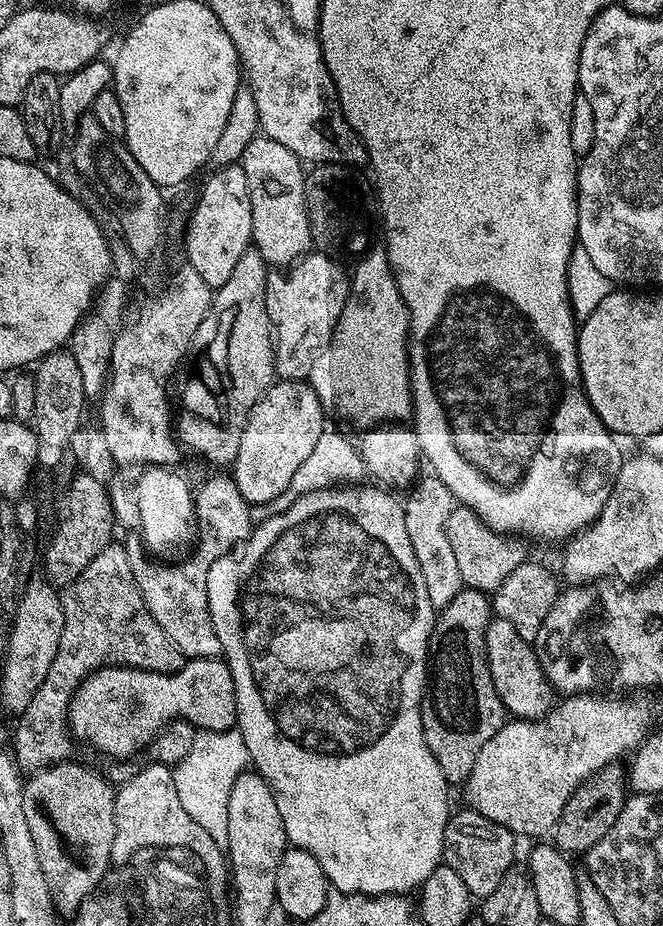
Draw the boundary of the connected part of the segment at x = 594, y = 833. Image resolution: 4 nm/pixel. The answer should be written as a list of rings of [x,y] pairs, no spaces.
[[[620,762],[608,764],[590,778],[583,780],[578,790],[574,790],[574,794],[566,802],[564,812],[560,815],[560,823],[554,829],[554,843],[561,852],[586,854],[594,845],[602,842],[610,826],[618,822],[618,814],[622,814],[622,806],[630,795],[629,779],[625,765],[622,765]]]

